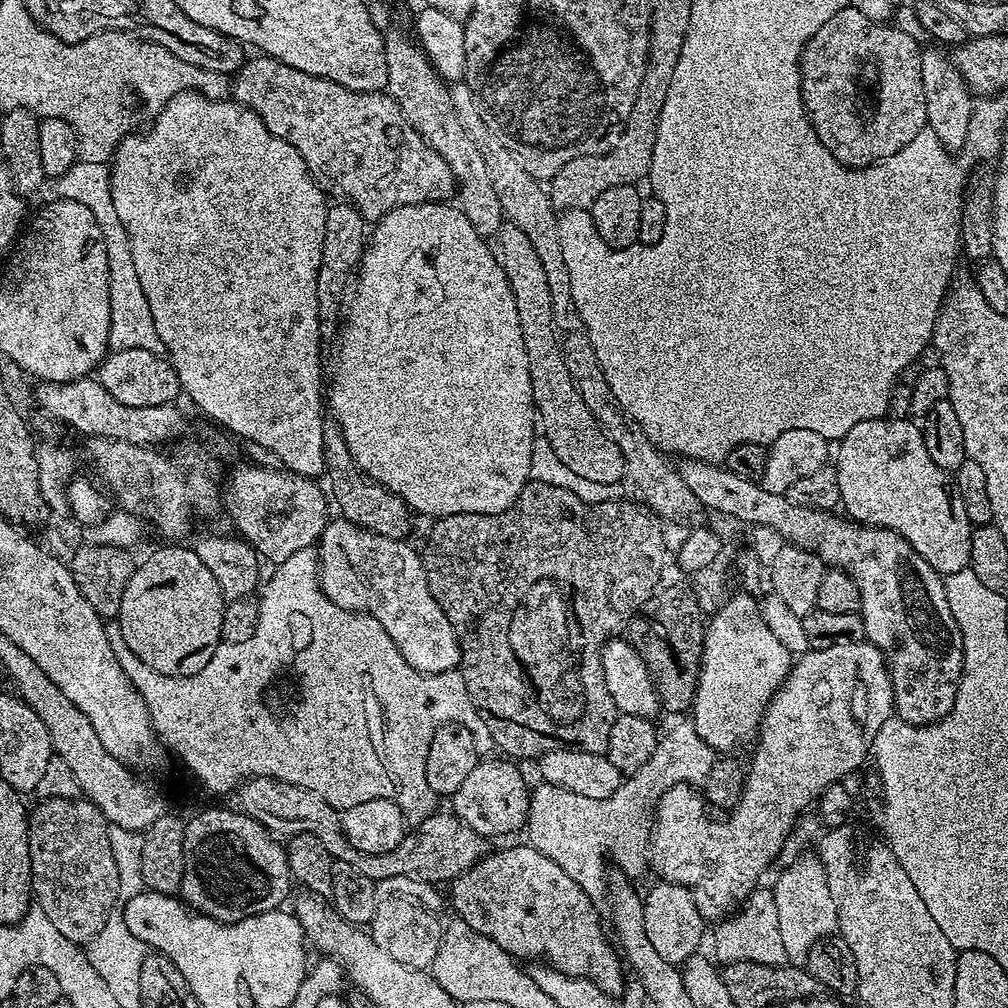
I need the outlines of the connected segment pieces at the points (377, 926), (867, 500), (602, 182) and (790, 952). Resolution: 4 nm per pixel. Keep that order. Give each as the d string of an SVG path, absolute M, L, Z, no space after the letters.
M399 876L398 878L386 878L379 881L376 886L378 898L374 909L374 918L370 925L370 931L374 942L394 958L394 962L402 962L406 966L415 968L431 969L434 958L438 954L440 944L444 940L444 929L446 919L444 920L444 908L446 912L446 900L439 896L437 889L426 883L425 880L415 880Z
M881 418L858 422L850 434L838 441L834 452L834 467L838 474L838 490L843 511L857 524L874 524L878 528L889 528L901 532L914 546L934 570L944 576L954 574L968 567L970 558L970 538L973 524L966 518L966 510L962 510L959 499L954 495L949 473L944 472L930 458L926 451L924 434L919 423L911 419L893 420Z
M641 86L640 104L636 104L636 109L631 112L623 125L624 133L619 133L618 139L608 151L599 153L597 156L575 158L572 162L566 162L566 166L562 166L562 170L558 170L558 174L552 176L550 199L553 208L557 210L591 209L598 194L602 194L602 190L610 190L610 186L619 184L639 185L640 179L643 181L648 176L660 117L656 104L660 104L660 102L646 102L648 98L644 98L642 92L644 92L644 87Z
M819 855L800 856L780 877L772 888L778 906L778 930L782 930L782 944L786 946L788 960L807 961L810 946L818 938L831 936L838 928L838 910L834 894L830 894L830 882L826 882L826 870Z

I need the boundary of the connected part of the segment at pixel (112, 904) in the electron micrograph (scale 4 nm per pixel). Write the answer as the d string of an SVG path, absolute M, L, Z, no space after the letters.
M54 798L40 800L37 808L31 809L28 817L28 854L32 871L32 894L35 907L41 908L70 942L84 946L106 926L110 914L117 911L118 866L114 866L114 850L108 845L109 823L90 801L83 798Z

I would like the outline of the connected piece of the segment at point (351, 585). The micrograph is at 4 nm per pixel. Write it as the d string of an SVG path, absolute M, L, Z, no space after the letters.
M343 518L329 519L324 533L318 541L320 571L324 593L335 604L340 604L349 610L363 610L375 617L390 634L394 646L419 672L450 672L460 662L460 640L452 625L452 619L444 612L440 601L434 598L430 590L428 575L424 569L424 557L408 545L409 541L394 536L384 536L362 524Z

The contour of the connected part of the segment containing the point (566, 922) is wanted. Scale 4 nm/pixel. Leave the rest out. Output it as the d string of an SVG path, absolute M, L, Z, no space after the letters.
M521 842L517 848L504 848L501 852L496 850L489 851L488 855L470 866L468 870L457 876L451 881L452 900L450 896L450 908L456 911L455 915L468 924L480 936L485 936L488 940L493 940L498 946L502 946L502 950L506 950L514 958L520 956L541 956L545 965L557 968L560 972L565 972L567 976L573 978L583 978L592 980L598 985L607 996L619 997L620 991L624 988L624 972L626 973L625 965L622 963L621 953L618 951L617 945L607 940L604 937L604 924L600 921L600 916L596 913L597 901L586 894L586 890L582 890L582 886L578 886L578 882L574 882L574 878L570 878L570 874L566 874L566 870L562 870L562 866L558 866L558 862L554 862L550 858L546 858L546 854L542 854L538 849L532 847L527 842Z

